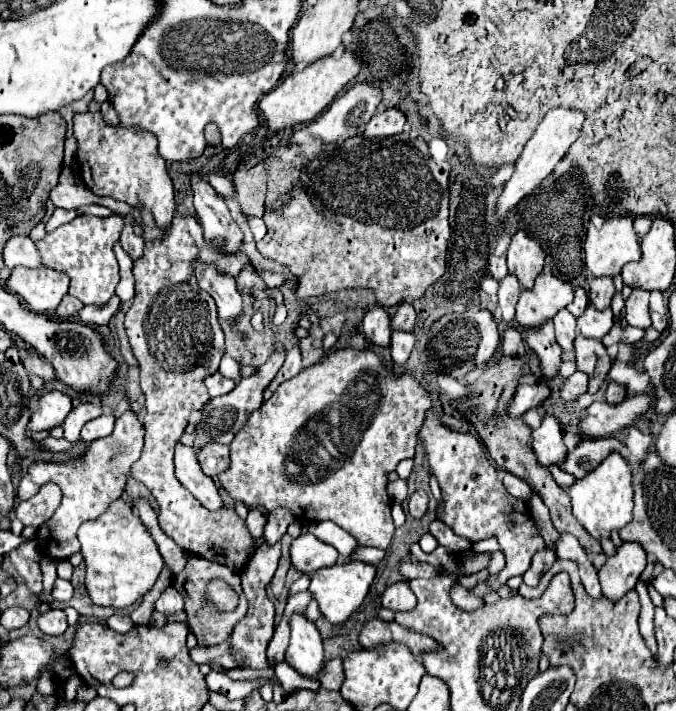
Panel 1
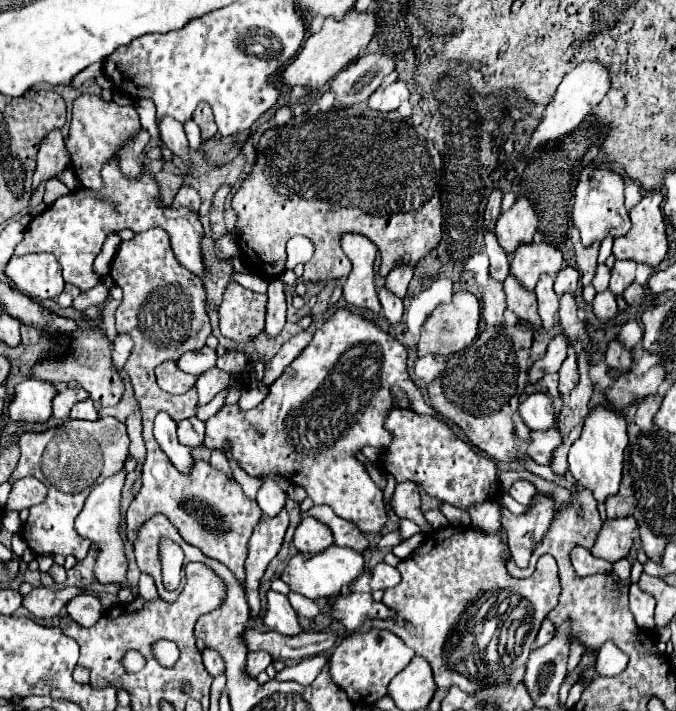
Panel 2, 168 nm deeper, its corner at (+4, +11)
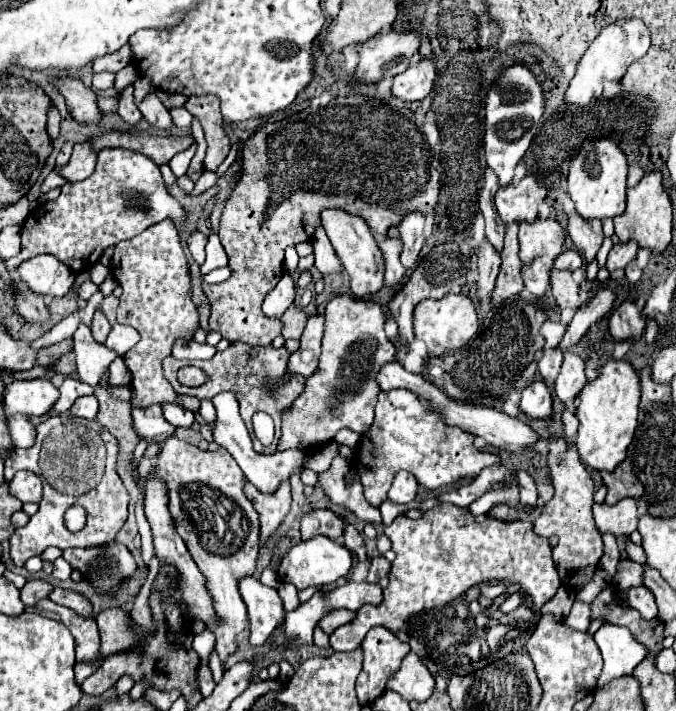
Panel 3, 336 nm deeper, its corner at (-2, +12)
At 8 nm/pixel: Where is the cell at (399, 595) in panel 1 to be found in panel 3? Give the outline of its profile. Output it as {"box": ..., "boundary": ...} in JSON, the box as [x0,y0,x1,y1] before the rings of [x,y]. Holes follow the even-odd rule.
{"box":[368,556,390,582],"boundary":[[[376,556],[370,558],[370,572],[368,572],[368,582],[378,582],[380,578],[388,576],[390,570],[390,562],[384,556]]]}

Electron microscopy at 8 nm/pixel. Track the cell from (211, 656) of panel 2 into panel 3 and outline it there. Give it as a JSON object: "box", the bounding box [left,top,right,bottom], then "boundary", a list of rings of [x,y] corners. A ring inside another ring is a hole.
{"box":[192,628,214,660],"boundary":[[[208,628],[204,632],[200,632],[200,634],[194,634],[192,648],[200,654],[200,658],[208,660],[208,654],[214,650],[214,634]]]}

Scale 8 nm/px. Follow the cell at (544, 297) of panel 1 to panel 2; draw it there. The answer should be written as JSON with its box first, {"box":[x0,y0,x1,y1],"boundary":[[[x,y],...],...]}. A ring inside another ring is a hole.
{"box":[510,243,562,291],"boundary":[[[530,243],[530,245],[520,245],[510,261],[510,273],[524,285],[524,289],[534,291],[540,275],[556,275],[562,267],[562,253],[546,243]]]}

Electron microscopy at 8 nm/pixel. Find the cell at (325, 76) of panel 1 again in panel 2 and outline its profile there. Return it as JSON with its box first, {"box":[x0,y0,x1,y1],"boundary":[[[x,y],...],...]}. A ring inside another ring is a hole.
{"box":[280,9,376,93],"boundary":[[[354,9],[344,15],[342,21],[326,19],[322,29],[314,35],[310,35],[304,43],[304,47],[298,51],[296,59],[280,73],[280,81],[286,87],[302,85],[308,93],[316,93],[324,83],[334,79],[338,71],[342,71],[350,61],[354,61],[370,43],[376,31],[376,19],[370,13],[356,13]]]}

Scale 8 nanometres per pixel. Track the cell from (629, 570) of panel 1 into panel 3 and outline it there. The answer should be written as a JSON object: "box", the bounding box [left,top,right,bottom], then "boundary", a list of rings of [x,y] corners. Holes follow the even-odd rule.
{"box":[592,498,638,536],"boundary":[[[622,498],[612,506],[608,506],[606,502],[594,504],[592,512],[594,512],[594,520],[600,534],[610,532],[614,536],[628,536],[630,532],[636,530],[638,514],[636,514],[634,498]]]}

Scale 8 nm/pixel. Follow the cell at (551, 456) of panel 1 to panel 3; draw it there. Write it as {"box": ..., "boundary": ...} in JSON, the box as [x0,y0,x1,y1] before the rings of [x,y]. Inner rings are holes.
{"box":[520,380,552,420],"boundary":[[[536,380],[530,386],[526,386],[522,390],[520,408],[530,418],[540,418],[540,420],[550,418],[552,416],[552,394],[548,386],[542,380]]]}

